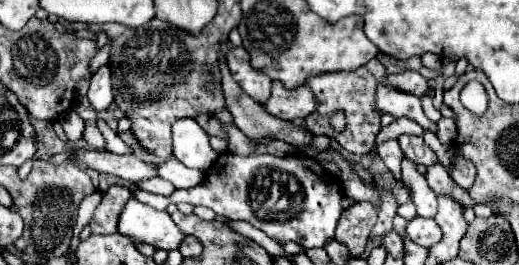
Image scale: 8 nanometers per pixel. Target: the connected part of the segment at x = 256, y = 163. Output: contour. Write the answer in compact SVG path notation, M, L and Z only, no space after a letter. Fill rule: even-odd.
M222 153L212 169L208 171L206 185L196 185L190 189L176 189L172 195L164 197L146 193L142 189L134 191L134 197L158 211L164 211L171 203L190 203L210 207L216 215L224 215L232 221L246 221L256 229L264 231L278 243L294 241L304 249L324 247L334 239L336 223L342 215L342 187L330 187L328 177L318 161L306 155L250 155L240 157L234 153Z

